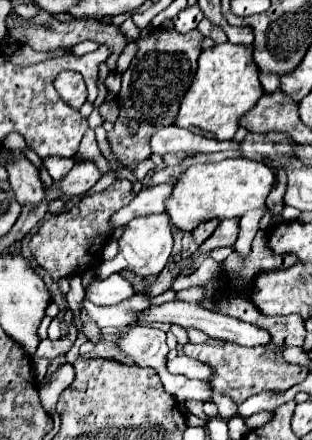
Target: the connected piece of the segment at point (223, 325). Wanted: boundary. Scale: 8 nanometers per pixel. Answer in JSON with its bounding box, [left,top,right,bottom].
[138,301,270,347]

